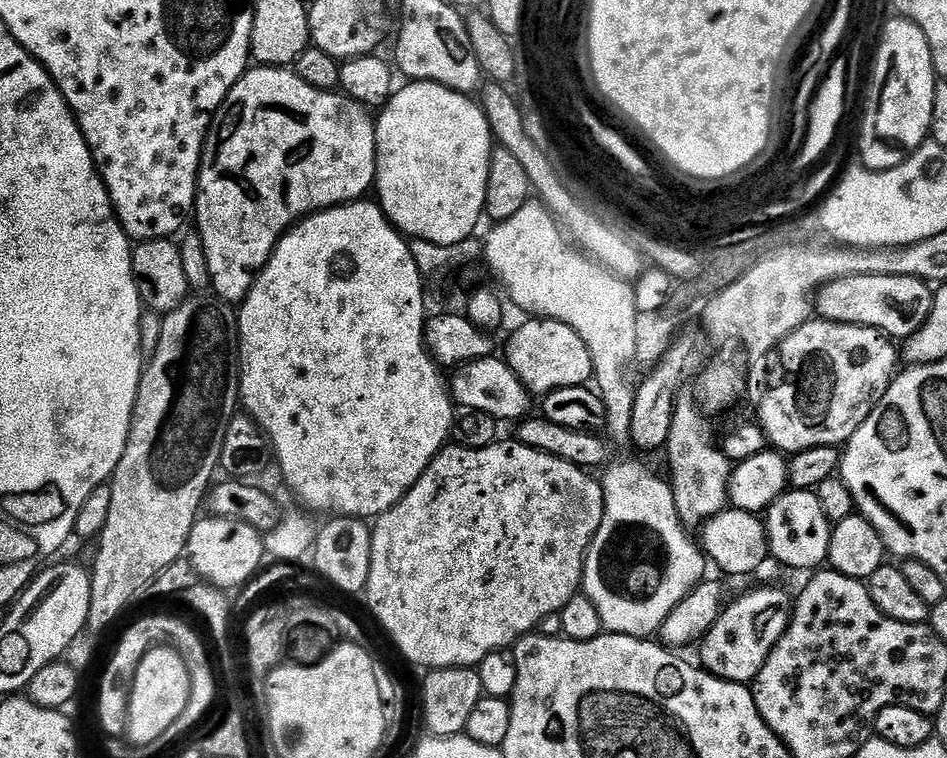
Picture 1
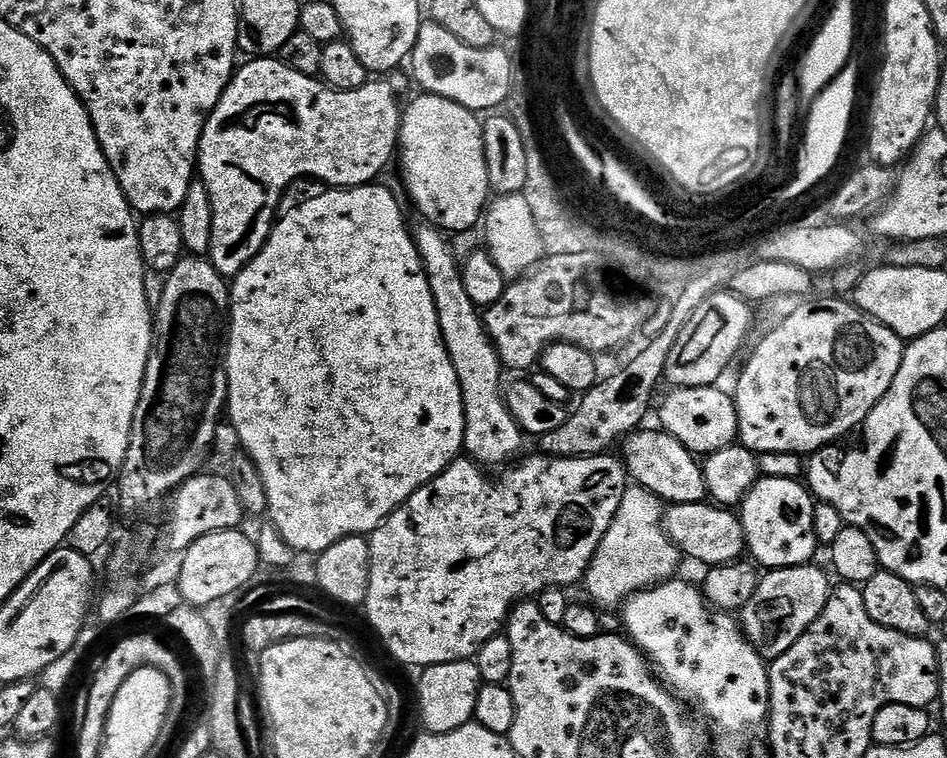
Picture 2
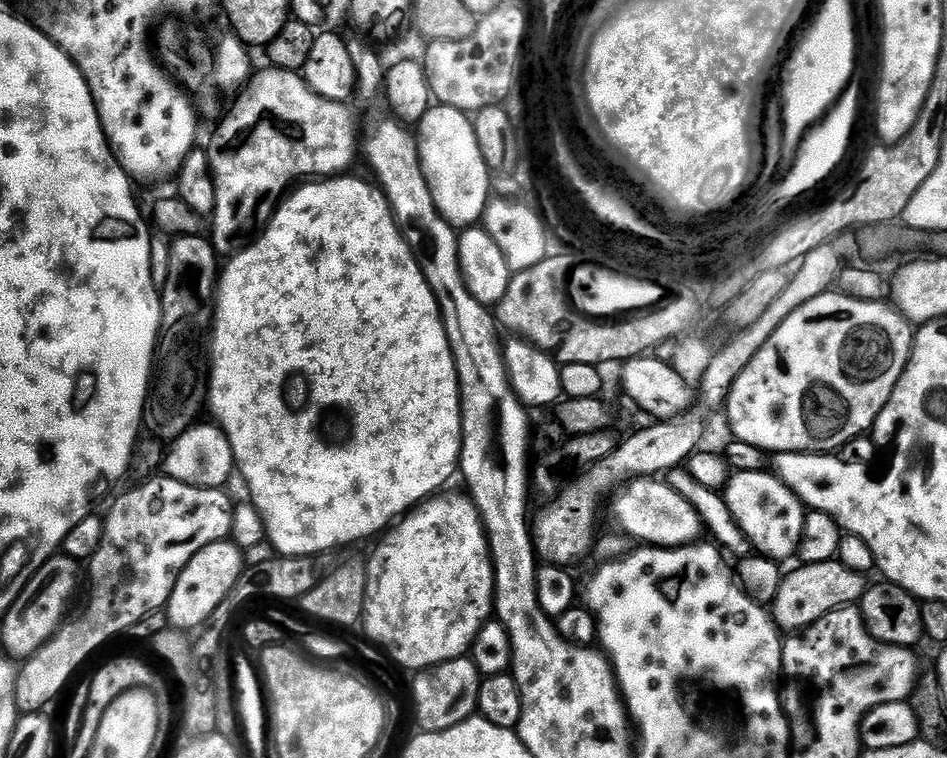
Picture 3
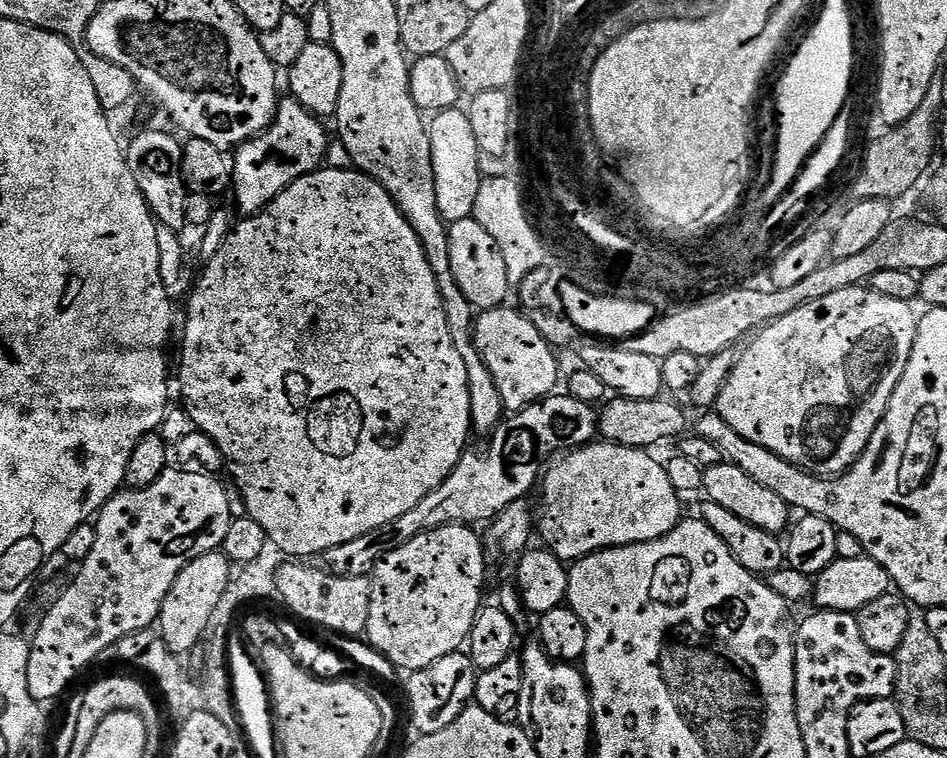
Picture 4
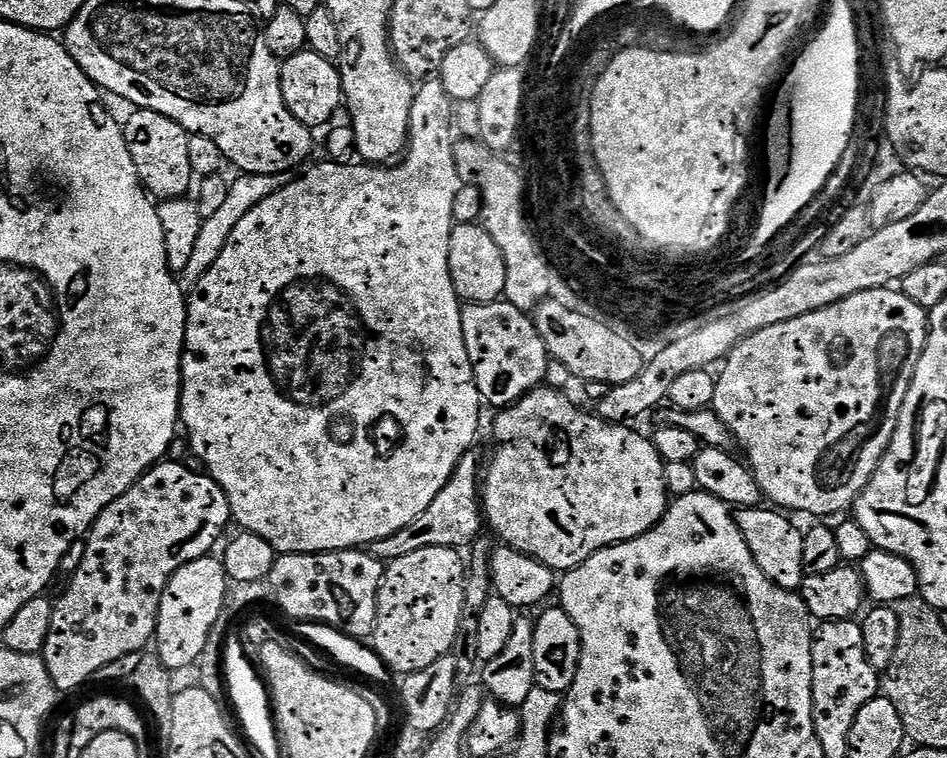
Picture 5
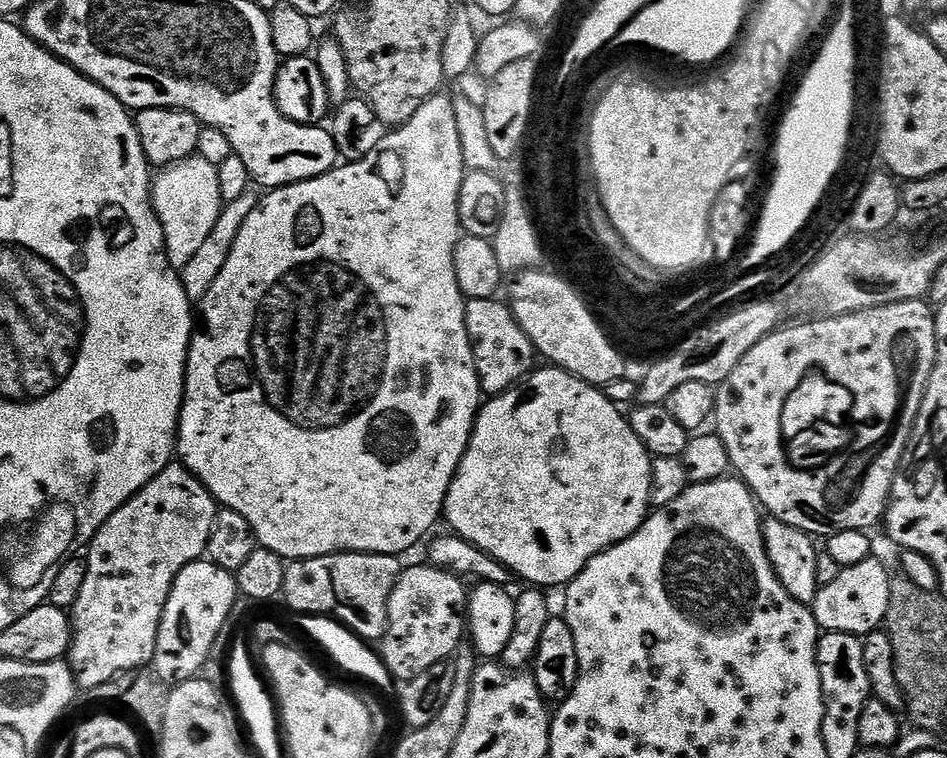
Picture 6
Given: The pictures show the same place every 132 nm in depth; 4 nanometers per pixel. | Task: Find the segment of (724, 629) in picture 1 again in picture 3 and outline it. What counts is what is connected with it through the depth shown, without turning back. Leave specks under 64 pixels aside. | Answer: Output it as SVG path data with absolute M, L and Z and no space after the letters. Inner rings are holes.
M833 558L828 561L819 561L817 564L801 563L792 573L785 575L780 581L780 589L770 603L770 615L775 621L777 629L784 634L799 634L805 628L809 628L818 618L830 614L830 610L855 605L864 596L866 580L863 575L850 570L839 559Z

